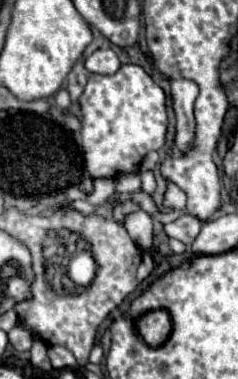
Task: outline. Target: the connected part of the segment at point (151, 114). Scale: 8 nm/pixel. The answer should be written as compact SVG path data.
M128 63L112 75L90 75L78 105L82 113L84 161L94 179L116 179L120 173L136 173L146 153L158 151L166 143L166 93L140 65Z

